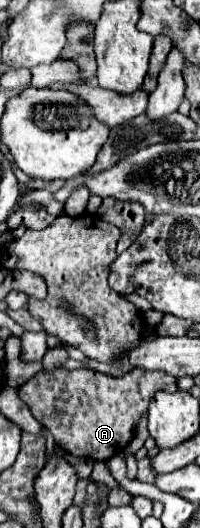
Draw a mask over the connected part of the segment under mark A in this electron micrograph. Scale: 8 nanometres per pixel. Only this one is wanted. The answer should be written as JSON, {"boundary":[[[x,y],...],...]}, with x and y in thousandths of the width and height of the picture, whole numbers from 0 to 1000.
{"boundary":[[[305,697],[305,701],[195,705],[175,716],[155,716],[95,735],[95,746],[105,758],[145,769],[155,784],[265,822],[275,841],[295,841],[325,856],[365,864],[425,864],[455,871],[545,871],[555,864],[615,856],[635,841],[665,833],[695,788],[735,780],[745,758],[795,739],[875,742],[885,716],[855,708],[795,708],[785,701],[685,701],[685,697],[615,716],[555,716],[435,697],[385,697],[385,701]]]}

